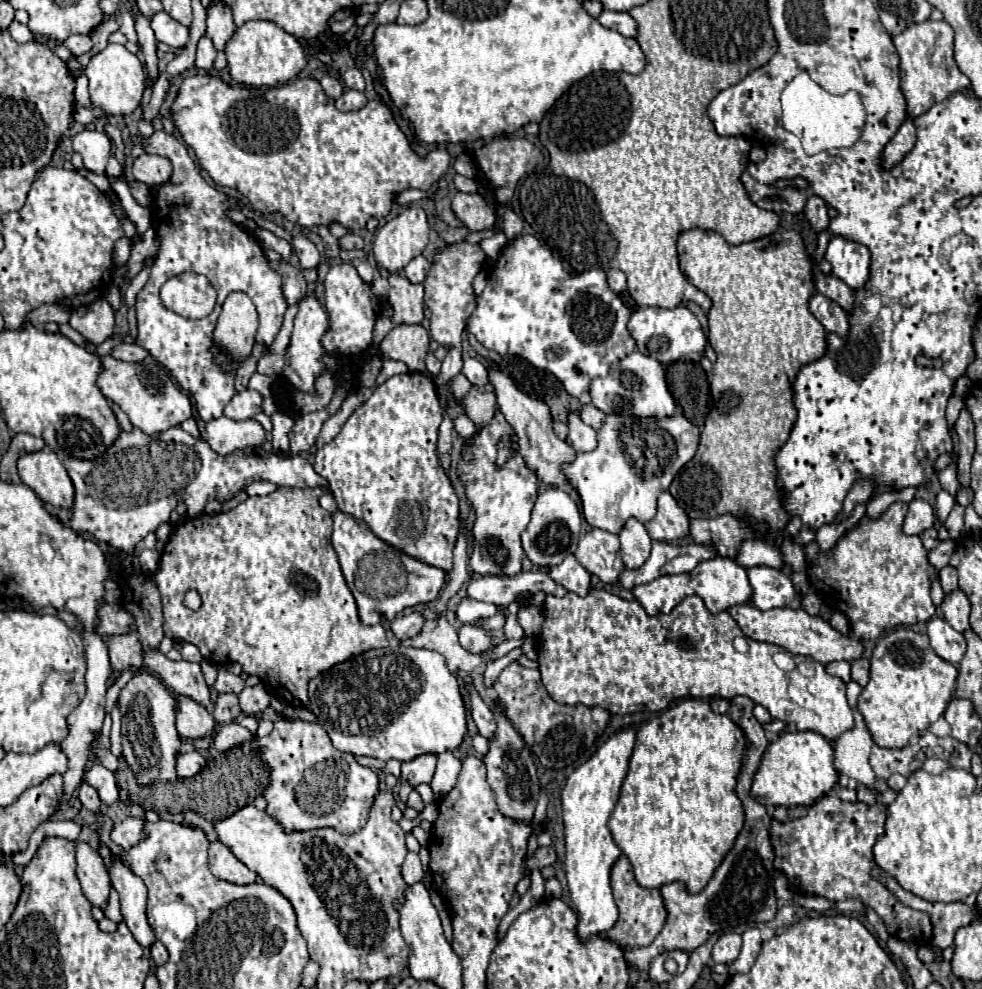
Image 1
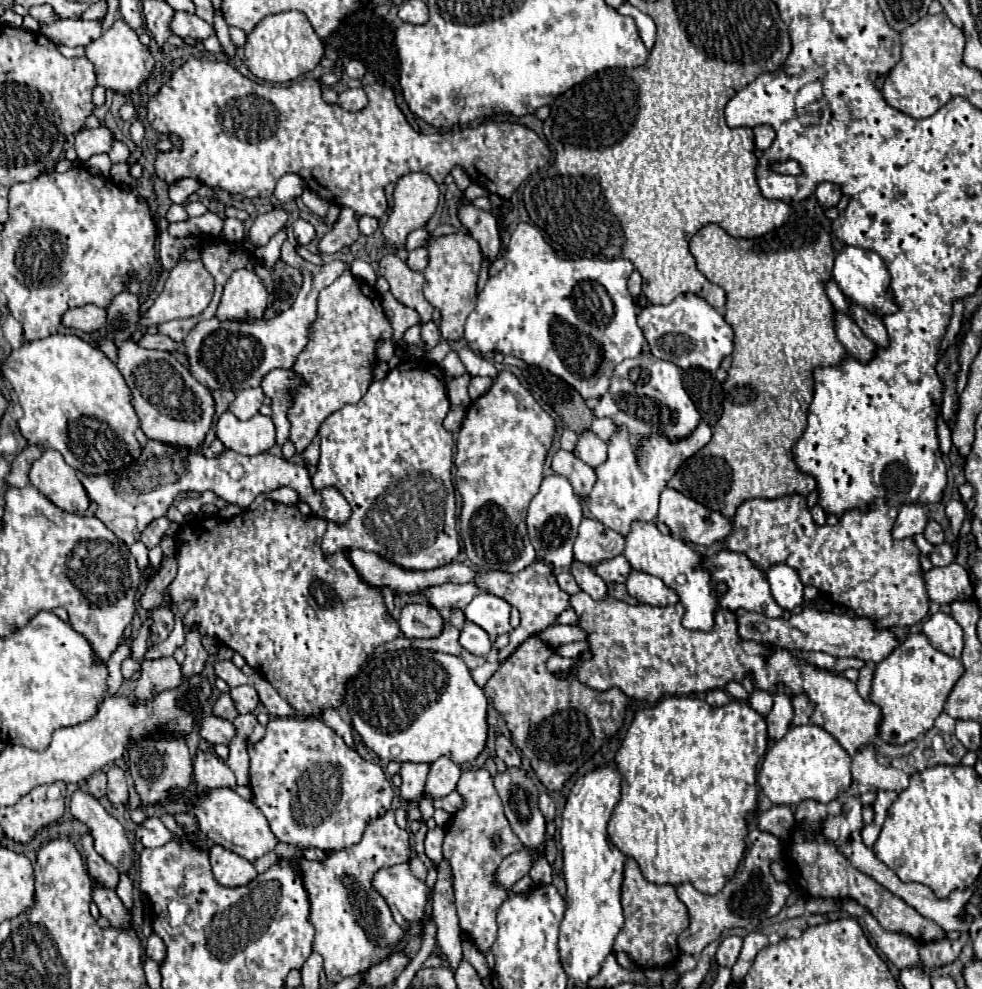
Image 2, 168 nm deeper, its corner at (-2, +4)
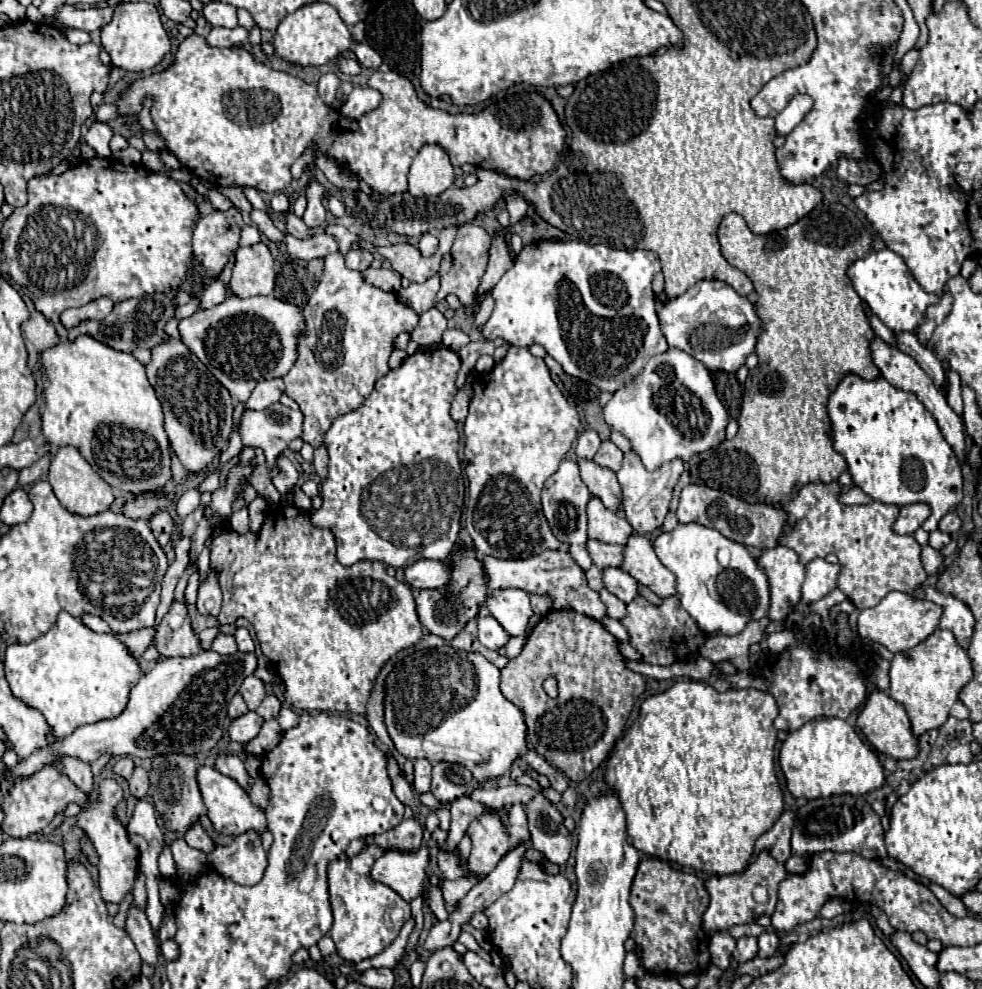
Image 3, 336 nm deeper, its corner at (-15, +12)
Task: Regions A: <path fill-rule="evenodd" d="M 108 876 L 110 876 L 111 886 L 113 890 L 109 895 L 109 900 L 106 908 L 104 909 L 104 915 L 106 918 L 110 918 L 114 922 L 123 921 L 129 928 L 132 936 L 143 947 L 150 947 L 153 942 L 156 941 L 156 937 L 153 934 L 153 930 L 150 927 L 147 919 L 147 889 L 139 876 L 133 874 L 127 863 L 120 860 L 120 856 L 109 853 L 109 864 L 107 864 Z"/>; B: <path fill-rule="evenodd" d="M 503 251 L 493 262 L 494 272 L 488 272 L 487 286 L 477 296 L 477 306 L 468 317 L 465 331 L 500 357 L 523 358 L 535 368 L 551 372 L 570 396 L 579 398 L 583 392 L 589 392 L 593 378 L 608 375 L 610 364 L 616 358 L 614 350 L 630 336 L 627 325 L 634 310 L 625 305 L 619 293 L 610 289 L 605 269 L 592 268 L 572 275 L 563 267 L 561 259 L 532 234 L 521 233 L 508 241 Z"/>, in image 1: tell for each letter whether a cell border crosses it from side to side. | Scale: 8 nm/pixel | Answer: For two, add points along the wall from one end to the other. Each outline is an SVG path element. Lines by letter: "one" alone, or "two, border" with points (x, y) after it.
A: two, border (113, 889), (118, 895), (123, 920)
B: one

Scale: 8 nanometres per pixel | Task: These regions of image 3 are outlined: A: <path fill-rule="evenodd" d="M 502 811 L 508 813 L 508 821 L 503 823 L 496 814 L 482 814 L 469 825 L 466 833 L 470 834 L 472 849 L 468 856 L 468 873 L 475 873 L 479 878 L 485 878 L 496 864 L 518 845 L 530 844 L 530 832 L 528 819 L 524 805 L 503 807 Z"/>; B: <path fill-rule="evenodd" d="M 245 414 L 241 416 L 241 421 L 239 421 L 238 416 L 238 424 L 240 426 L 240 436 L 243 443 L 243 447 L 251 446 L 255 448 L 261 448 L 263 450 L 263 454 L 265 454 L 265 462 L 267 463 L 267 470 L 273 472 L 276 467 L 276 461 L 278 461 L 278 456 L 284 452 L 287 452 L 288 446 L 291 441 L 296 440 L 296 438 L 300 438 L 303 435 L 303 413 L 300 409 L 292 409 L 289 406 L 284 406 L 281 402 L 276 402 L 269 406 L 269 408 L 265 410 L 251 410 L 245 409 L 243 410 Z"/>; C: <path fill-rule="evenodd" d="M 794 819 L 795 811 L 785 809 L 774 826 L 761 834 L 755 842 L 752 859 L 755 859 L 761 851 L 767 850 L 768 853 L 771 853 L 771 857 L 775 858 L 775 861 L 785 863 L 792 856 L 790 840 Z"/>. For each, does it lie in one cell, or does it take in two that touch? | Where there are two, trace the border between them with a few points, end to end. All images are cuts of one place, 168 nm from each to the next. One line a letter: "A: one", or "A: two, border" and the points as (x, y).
A: one
B: one
C: one

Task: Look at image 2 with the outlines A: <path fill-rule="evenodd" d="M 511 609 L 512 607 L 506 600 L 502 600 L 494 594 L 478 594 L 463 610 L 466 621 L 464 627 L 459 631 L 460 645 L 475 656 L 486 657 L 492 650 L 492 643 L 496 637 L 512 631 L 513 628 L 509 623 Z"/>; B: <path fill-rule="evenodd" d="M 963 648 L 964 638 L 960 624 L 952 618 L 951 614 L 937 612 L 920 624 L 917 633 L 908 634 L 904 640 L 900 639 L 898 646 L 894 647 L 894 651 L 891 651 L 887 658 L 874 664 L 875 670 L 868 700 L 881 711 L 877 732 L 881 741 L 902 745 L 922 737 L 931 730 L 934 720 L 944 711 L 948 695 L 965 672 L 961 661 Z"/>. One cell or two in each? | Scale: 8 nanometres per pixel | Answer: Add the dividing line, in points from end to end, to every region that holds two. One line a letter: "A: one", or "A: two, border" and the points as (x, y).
A: two, border (466, 621), (468, 620), (479, 625), (492, 641)
B: two, border (919, 628), (937, 649), (960, 659)

